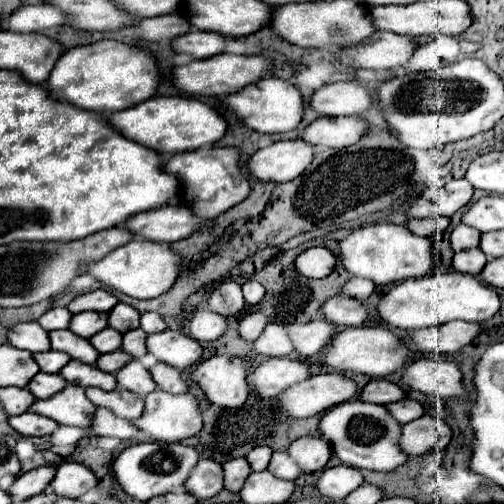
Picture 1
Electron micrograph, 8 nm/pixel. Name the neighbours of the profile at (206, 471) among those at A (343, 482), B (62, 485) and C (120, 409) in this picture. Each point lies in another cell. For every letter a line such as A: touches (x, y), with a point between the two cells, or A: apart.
A: apart
B: apart
C: apart

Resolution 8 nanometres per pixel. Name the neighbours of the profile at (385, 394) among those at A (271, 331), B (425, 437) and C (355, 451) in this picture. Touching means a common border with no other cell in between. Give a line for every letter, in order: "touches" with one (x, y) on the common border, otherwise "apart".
A: apart
B: apart
C: touches (369, 402)

